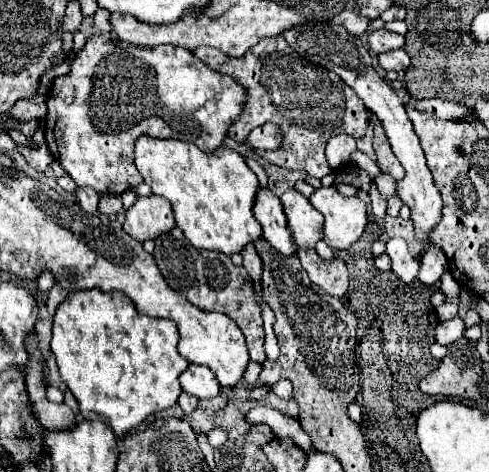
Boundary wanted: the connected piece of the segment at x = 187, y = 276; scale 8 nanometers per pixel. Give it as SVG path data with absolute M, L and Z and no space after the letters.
M173 228L171 232L167 232L167 234L159 236L159 240L155 240L155 262L157 262L165 282L173 290L181 292L191 304L195 304L203 310L223 312L231 320L235 320L235 324L241 328L241 332L247 340L251 362L263 364L267 360L265 350L263 350L265 332L263 332L262 310L253 300L253 294L243 292L247 282L251 284L247 270L239 270L237 266L233 266L231 258L225 254L213 252L213 250L197 250L195 246L189 244L189 240L183 236L183 232L179 228Z

